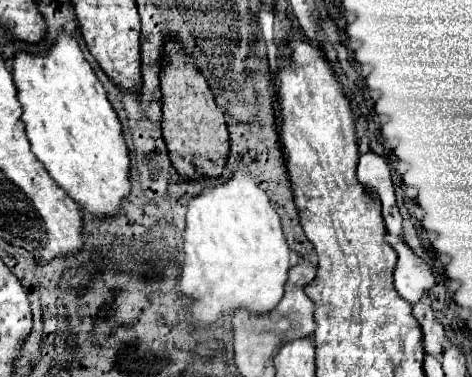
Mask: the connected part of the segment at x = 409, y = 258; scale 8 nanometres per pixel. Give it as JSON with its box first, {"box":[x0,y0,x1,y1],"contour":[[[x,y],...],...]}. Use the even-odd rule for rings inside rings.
{"box":[394,242,434,304],"contour":[[[396,242],[394,250],[398,252],[398,264],[394,270],[396,292],[410,304],[418,304],[418,300],[422,300],[422,296],[434,286],[432,270],[404,242]]]}

